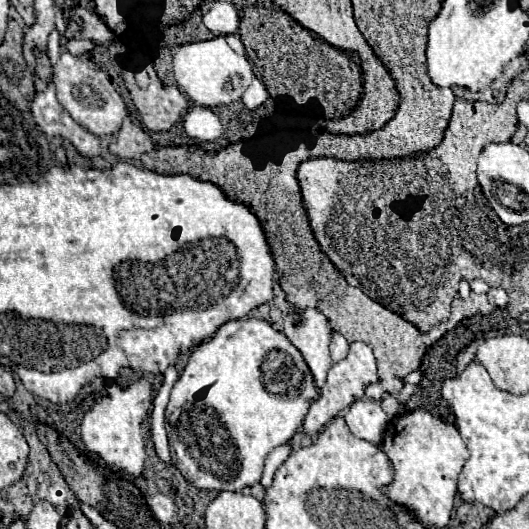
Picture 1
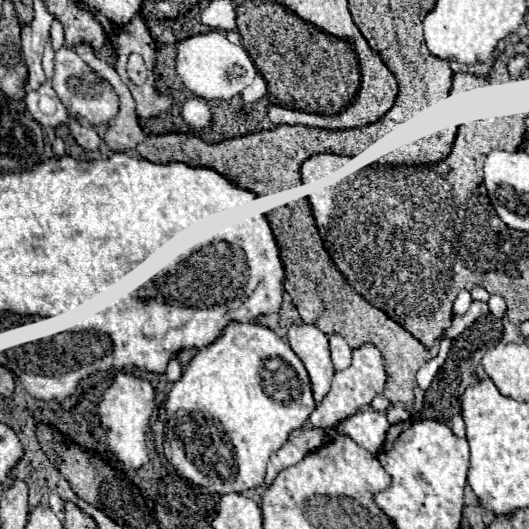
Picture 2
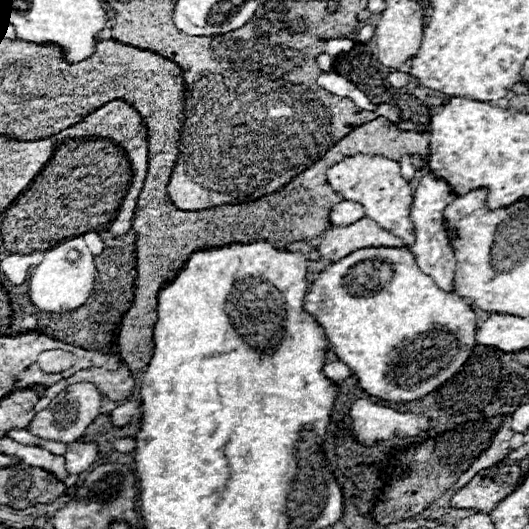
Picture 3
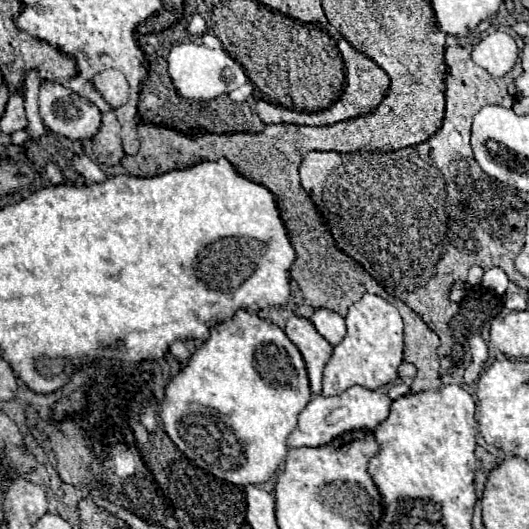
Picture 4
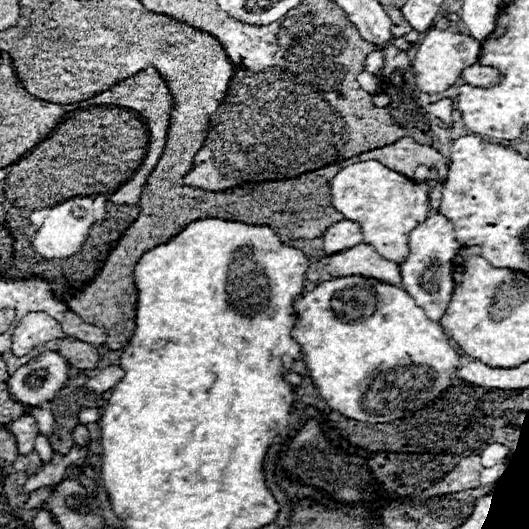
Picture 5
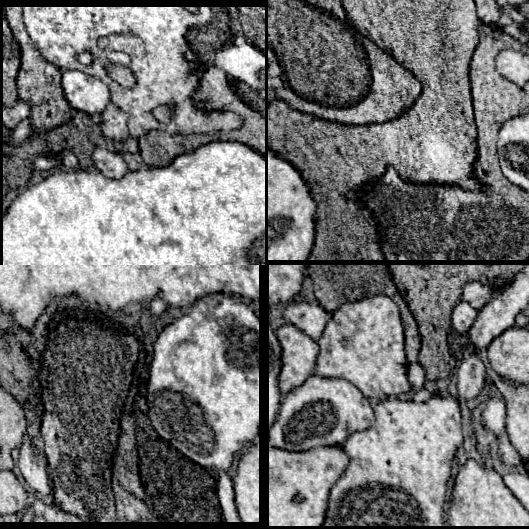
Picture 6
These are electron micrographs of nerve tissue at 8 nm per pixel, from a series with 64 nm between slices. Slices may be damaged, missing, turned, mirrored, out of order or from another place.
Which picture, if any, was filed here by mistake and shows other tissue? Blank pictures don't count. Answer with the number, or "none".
none

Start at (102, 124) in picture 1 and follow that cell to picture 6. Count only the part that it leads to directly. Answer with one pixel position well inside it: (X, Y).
(91, 95)

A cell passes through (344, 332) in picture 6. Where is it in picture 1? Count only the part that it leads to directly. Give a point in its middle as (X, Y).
(347, 381)

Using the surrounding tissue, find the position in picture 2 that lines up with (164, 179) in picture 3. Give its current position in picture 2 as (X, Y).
(331, 147)

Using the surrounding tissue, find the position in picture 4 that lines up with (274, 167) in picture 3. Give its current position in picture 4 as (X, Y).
(361, 248)

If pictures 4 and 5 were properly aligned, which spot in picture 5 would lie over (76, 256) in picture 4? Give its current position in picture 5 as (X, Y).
(175, 431)

